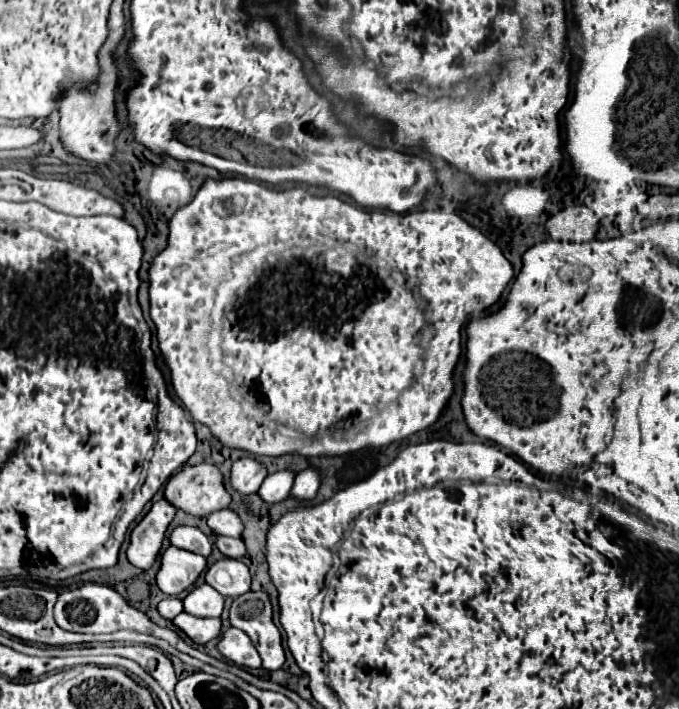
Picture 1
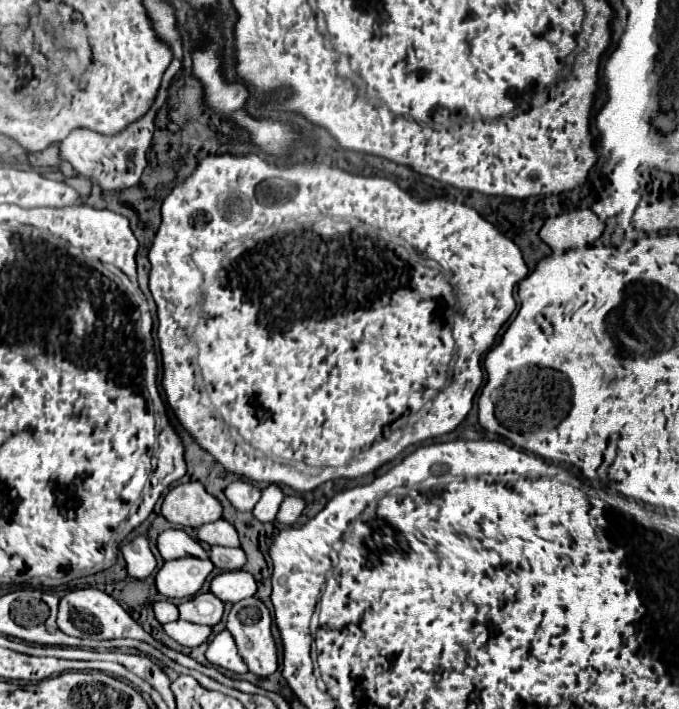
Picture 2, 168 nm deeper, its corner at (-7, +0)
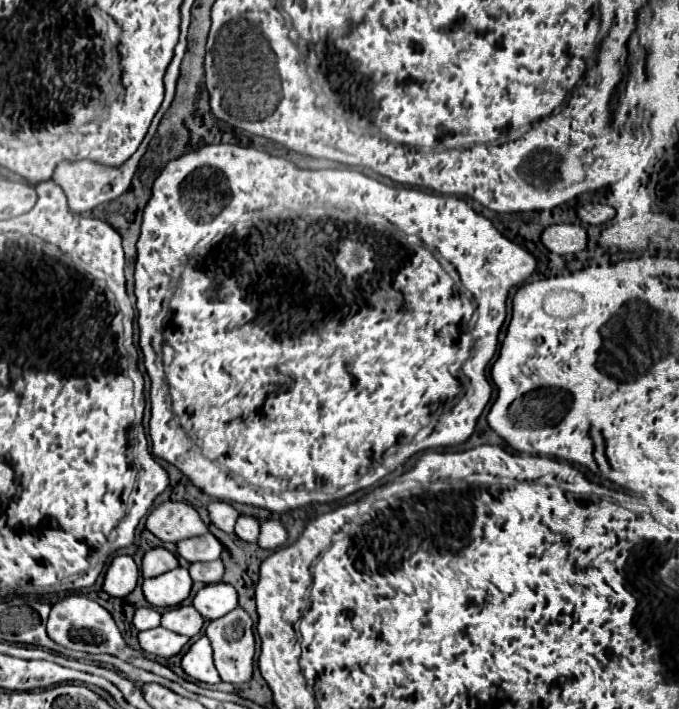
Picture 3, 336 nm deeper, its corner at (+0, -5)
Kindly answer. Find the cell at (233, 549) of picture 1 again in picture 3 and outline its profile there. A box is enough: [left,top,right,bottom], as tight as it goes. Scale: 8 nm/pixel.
[188,561,224,585]

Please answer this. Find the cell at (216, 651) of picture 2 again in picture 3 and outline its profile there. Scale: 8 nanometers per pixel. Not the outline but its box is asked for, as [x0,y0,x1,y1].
[180,635,220,683]

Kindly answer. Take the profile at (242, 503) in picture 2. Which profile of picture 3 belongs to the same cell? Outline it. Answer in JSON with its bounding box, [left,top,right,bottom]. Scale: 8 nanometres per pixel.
[208,501,238,533]

